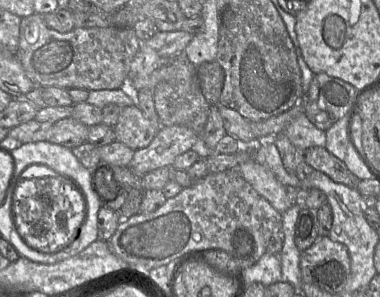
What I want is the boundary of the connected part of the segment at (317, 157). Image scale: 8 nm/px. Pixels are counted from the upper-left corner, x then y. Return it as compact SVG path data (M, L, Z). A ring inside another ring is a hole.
M310 147L304 152L303 159L314 170L326 174L336 183L357 189L360 179L349 171L345 163L332 155L326 147Z

